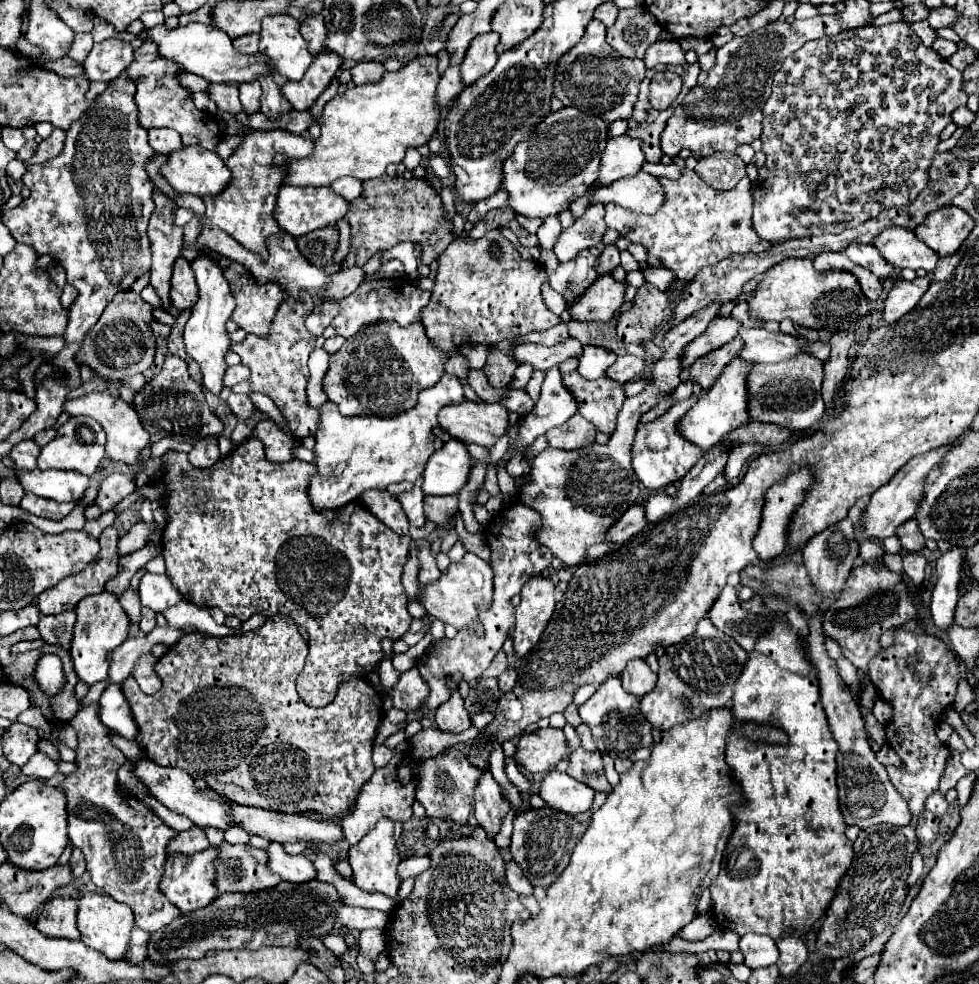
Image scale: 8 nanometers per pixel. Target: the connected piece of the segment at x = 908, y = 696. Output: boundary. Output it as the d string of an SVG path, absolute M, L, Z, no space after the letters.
M898 629L894 647L884 649L880 657L870 661L870 677L876 683L882 699L894 707L894 719L886 725L886 737L890 747L894 747L904 763L904 773L888 765L888 779L908 801L912 817L920 817L924 811L924 797L938 789L938 781L950 755L950 749L936 737L936 723L942 709L946 709L954 699L960 679L958 663L948 645L938 637L928 633L914 635Z

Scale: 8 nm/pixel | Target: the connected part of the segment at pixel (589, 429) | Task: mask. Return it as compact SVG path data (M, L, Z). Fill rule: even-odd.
M576 415L576 417L570 417L568 423L550 429L546 437L548 437L550 447L572 451L572 449L592 445L596 441L596 427L584 417Z

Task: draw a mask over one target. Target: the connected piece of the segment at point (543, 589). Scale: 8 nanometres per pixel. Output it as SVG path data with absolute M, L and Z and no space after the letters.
M530 577L520 591L520 605L516 607L516 627L512 631L514 651L524 657L540 639L554 613L554 583L548 577Z

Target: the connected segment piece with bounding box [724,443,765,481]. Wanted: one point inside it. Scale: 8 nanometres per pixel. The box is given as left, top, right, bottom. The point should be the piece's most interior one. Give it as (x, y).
(744, 452)

